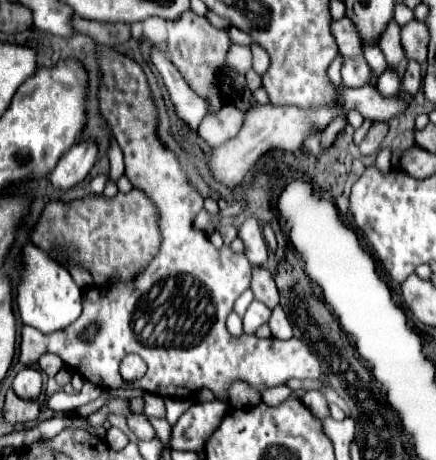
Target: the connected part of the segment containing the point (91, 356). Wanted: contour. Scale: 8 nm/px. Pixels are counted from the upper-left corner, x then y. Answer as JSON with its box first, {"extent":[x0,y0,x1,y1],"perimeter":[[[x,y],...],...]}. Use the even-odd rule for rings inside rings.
{"extent":[21,45,322,399],"perimeter":[[[101,45],[97,49],[101,71],[103,71],[103,83],[99,89],[99,107],[103,117],[109,121],[113,135],[123,151],[125,157],[125,175],[133,183],[135,189],[141,189],[147,199],[151,199],[157,207],[157,227],[161,233],[161,245],[157,255],[149,261],[149,265],[139,271],[129,283],[113,283],[103,287],[91,287],[83,293],[83,313],[75,325],[69,325],[67,329],[51,335],[43,335],[37,329],[31,329],[23,325],[21,331],[21,363],[25,367],[35,365],[37,359],[43,353],[55,353],[63,359],[65,365],[69,365],[75,373],[79,373],[83,379],[91,383],[99,383],[105,389],[121,389],[127,387],[127,383],[119,375],[119,363],[125,355],[137,353],[147,363],[147,373],[131,383],[133,387],[147,391],[147,393],[159,393],[163,397],[171,399],[187,399],[189,395],[195,395],[199,389],[207,387],[215,393],[215,397],[229,399],[229,387],[233,381],[241,379],[247,381],[257,391],[283,385],[287,379],[319,379],[322,375],[322,363],[319,356],[309,347],[306,341],[297,337],[291,337],[287,341],[279,339],[259,339],[255,335],[241,335],[233,337],[227,327],[225,319],[233,309],[235,299],[249,289],[251,285],[251,265],[245,257],[245,253],[235,253],[227,247],[215,249],[211,241],[197,229],[193,229],[193,217],[203,209],[203,197],[187,183],[185,173],[179,167],[179,161],[173,153],[169,153],[159,137],[157,137],[157,111],[153,105],[153,97],[145,79],[145,73],[141,67],[131,61],[129,57],[119,55],[117,51]],[[89,325],[97,327],[95,335],[91,339],[83,339],[83,329]]]}

